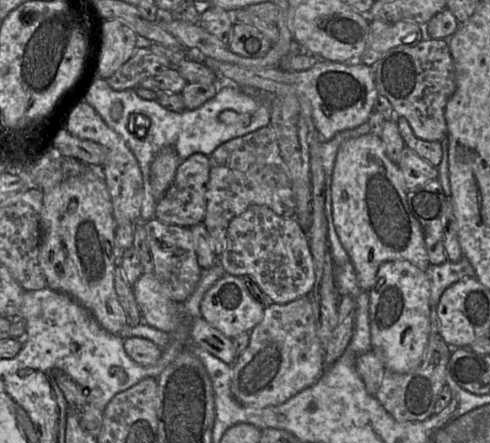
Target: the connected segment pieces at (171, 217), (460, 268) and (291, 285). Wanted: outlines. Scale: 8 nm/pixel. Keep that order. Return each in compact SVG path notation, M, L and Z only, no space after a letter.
M195 153L182 160L174 181L163 197L156 201L153 218L167 224L192 227L202 221L206 213L206 185L210 177L209 155Z
M465 258L455 262L445 261L436 266L430 266L426 271L428 272L431 284L431 309L436 309L442 293L448 287L464 278L474 277L474 269Z
M253 205L249 207L243 214L236 216L233 218L228 226L227 231L227 242L223 249L223 251L217 256L217 261L222 265L225 270L225 274L235 275L243 278L247 286L251 292L251 294L261 302L265 307L271 303L288 303L298 298L301 298L309 293L311 293L315 286L315 263L313 256L310 251L308 239L300 227L299 223L293 218L284 218L282 216L277 215L274 211L272 211L267 206Z

